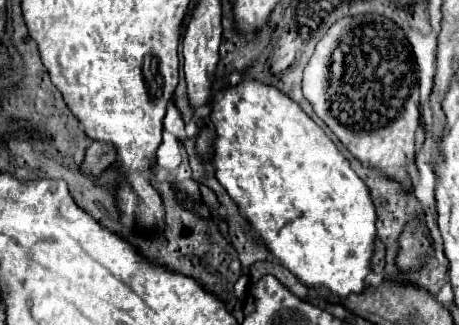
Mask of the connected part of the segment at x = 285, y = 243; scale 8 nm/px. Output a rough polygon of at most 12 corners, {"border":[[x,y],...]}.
{"border":[[286,94],[212,104],[216,178],[306,288],[362,294],[370,190]]}

